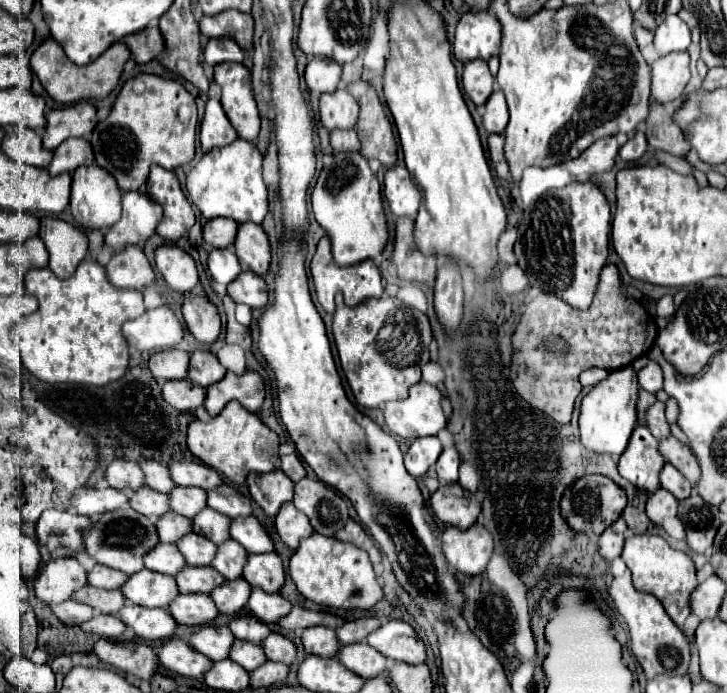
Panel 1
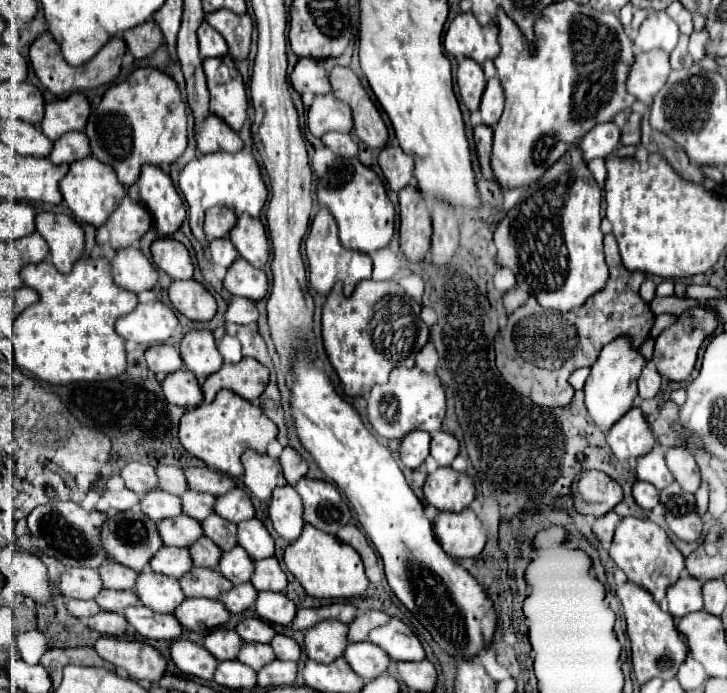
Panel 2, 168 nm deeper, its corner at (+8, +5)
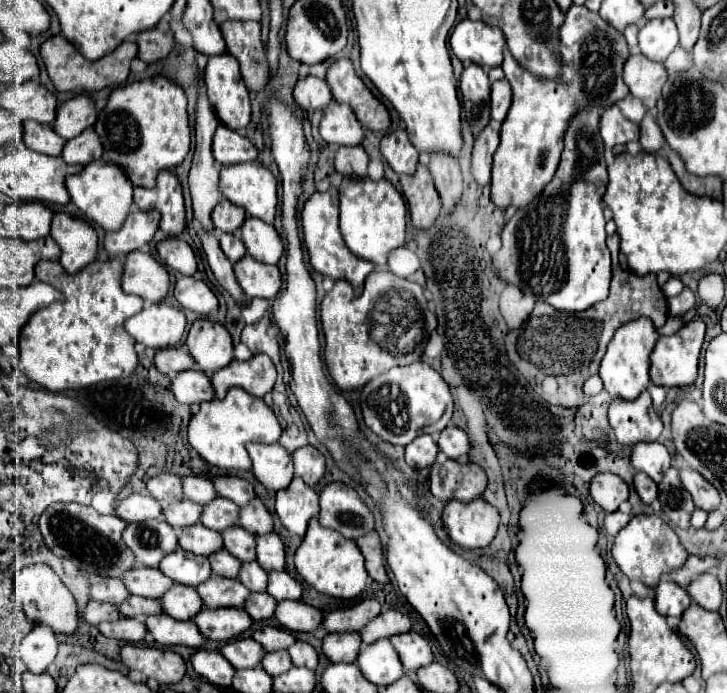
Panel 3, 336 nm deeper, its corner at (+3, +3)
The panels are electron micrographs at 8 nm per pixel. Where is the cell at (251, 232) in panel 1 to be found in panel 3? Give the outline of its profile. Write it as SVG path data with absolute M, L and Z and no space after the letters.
M247 217L241 227L241 239L247 253L267 265L277 265L283 255L283 241L273 225L267 225L255 217Z

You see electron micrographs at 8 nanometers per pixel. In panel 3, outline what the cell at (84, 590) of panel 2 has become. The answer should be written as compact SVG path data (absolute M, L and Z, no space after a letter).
M105 577L99 583L91 583L89 595L93 601L101 601L101 603L121 603L123 599L127 599L129 591L123 587L123 581L119 577Z

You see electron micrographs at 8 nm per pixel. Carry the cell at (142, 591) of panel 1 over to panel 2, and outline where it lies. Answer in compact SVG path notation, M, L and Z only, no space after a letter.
M142 571L136 581L136 595L154 613L174 613L184 597L178 579L154 571Z

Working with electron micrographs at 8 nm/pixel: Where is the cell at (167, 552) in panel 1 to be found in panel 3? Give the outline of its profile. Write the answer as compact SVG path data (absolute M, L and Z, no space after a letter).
M177 549L175 553L167 555L159 563L159 571L163 571L163 575L173 579L175 583L191 587L197 587L203 579L211 577L211 565L207 563L207 557L187 553L183 549Z

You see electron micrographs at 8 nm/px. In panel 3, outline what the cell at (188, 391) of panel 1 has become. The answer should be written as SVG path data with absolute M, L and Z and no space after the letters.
M193 369L183 371L173 379L171 391L173 391L175 399L185 405L211 401L215 397L209 377L203 371L193 371Z

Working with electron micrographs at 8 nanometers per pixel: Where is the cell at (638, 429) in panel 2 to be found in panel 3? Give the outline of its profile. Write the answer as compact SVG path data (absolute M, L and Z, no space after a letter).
M649 393L639 395L633 403L615 399L609 407L609 423L623 447L631 447L641 441L657 441L663 431L663 423L651 405Z

